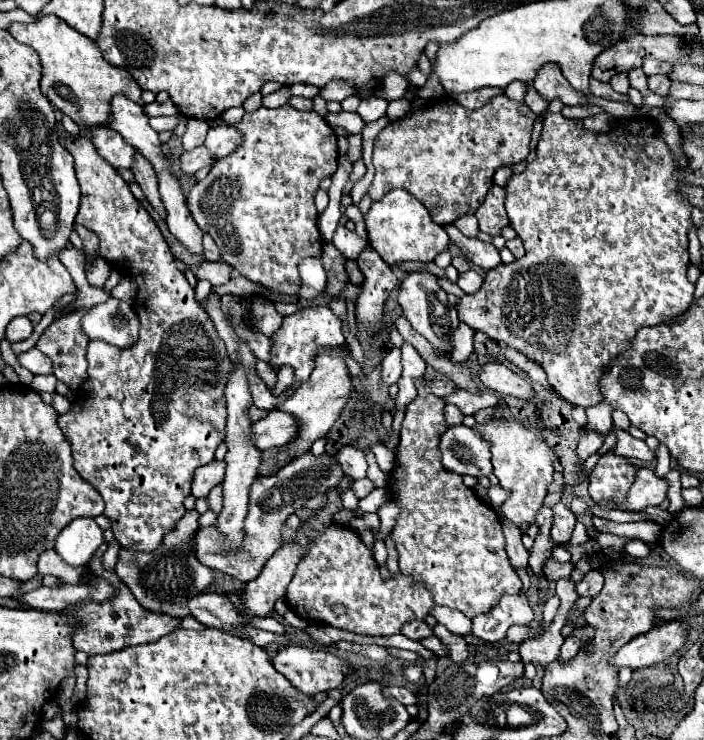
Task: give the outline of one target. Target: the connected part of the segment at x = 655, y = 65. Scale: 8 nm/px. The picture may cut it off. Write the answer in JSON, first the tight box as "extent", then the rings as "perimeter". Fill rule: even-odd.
{"extent":[641,59,671,75],"perimeter":[[[645,59],[641,67],[647,75],[659,75],[659,73],[669,73],[671,71],[671,65],[667,61],[657,61],[657,59]]]}

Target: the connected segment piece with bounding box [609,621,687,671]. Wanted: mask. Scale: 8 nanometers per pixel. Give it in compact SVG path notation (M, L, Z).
M663 623L659 627L653 627L651 631L631 639L625 643L613 659L609 659L609 665L613 665L617 671L623 667L629 669L643 669L647 665L665 661L669 655L673 655L687 639L687 625L685 623Z

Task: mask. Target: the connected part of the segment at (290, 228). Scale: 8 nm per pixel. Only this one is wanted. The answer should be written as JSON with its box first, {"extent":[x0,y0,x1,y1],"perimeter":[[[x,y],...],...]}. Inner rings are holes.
{"extent":[187,105,337,295],"perimeter":[[[283,105],[283,107],[277,107],[277,109],[267,109],[267,107],[259,107],[257,111],[251,111],[251,113],[245,113],[243,119],[239,123],[235,123],[235,129],[241,133],[241,145],[237,147],[237,151],[233,151],[231,155],[215,161],[215,165],[211,167],[209,175],[203,179],[203,181],[197,181],[189,195],[187,195],[187,207],[195,219],[195,223],[199,225],[199,229],[203,233],[209,233],[213,237],[213,241],[219,245],[221,249],[221,259],[225,259],[237,273],[245,275],[247,279],[271,289],[271,291],[279,291],[279,293],[287,293],[287,295],[295,295],[299,291],[299,285],[301,285],[301,279],[299,279],[299,273],[297,273],[297,263],[299,259],[303,257],[321,257],[321,247],[323,247],[323,239],[319,235],[319,229],[317,229],[317,209],[315,209],[315,203],[313,203],[313,197],[315,197],[315,191],[319,189],[319,181],[323,177],[331,177],[337,169],[337,135],[335,131],[329,127],[329,123],[317,115],[315,111],[297,111],[293,109],[291,105]]]}

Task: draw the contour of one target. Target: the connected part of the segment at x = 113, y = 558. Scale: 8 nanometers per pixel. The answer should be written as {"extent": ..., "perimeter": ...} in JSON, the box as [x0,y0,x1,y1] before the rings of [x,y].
{"extent":[102,540,121,569],"perimeter":[[[114,540],[111,544],[109,544],[107,550],[102,555],[103,565],[105,565],[107,569],[115,569],[115,565],[119,558],[118,554],[120,549],[121,546],[117,540]]]}

